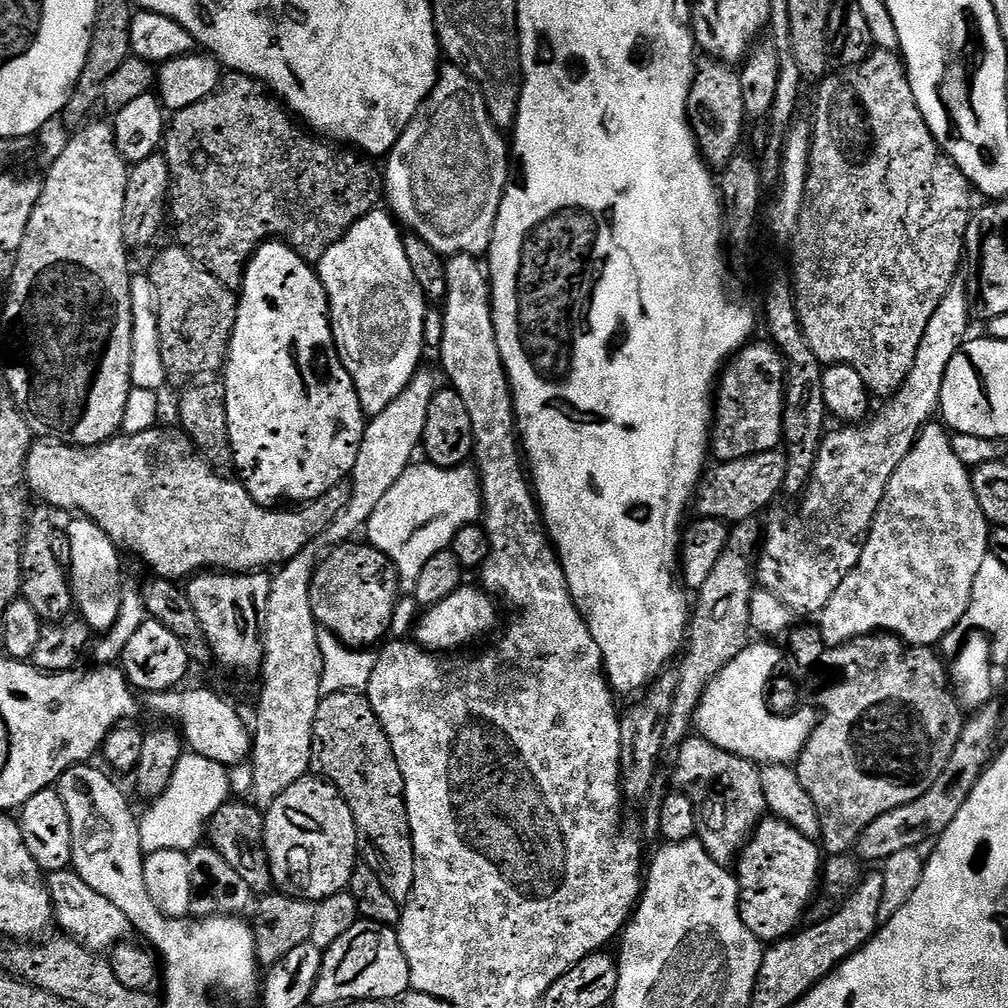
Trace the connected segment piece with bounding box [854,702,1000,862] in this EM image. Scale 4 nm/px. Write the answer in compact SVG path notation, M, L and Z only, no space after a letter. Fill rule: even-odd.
M993 702L977 708L965 719L962 734L954 746L954 754L950 754L950 762L946 762L942 774L938 774L938 782L934 782L934 786L930 786L930 790L926 790L922 798L906 802L906 806L898 806L898 810L890 810L882 814L882 818L874 818L874 822L870 822L866 830L862 830L854 849L861 861L883 862L901 850L919 849L920 844L927 840L932 842L939 838L948 829L950 822L958 818L958 810L962 810L966 798L970 798L981 774L993 759L997 747L996 735L1000 732L998 704Z

